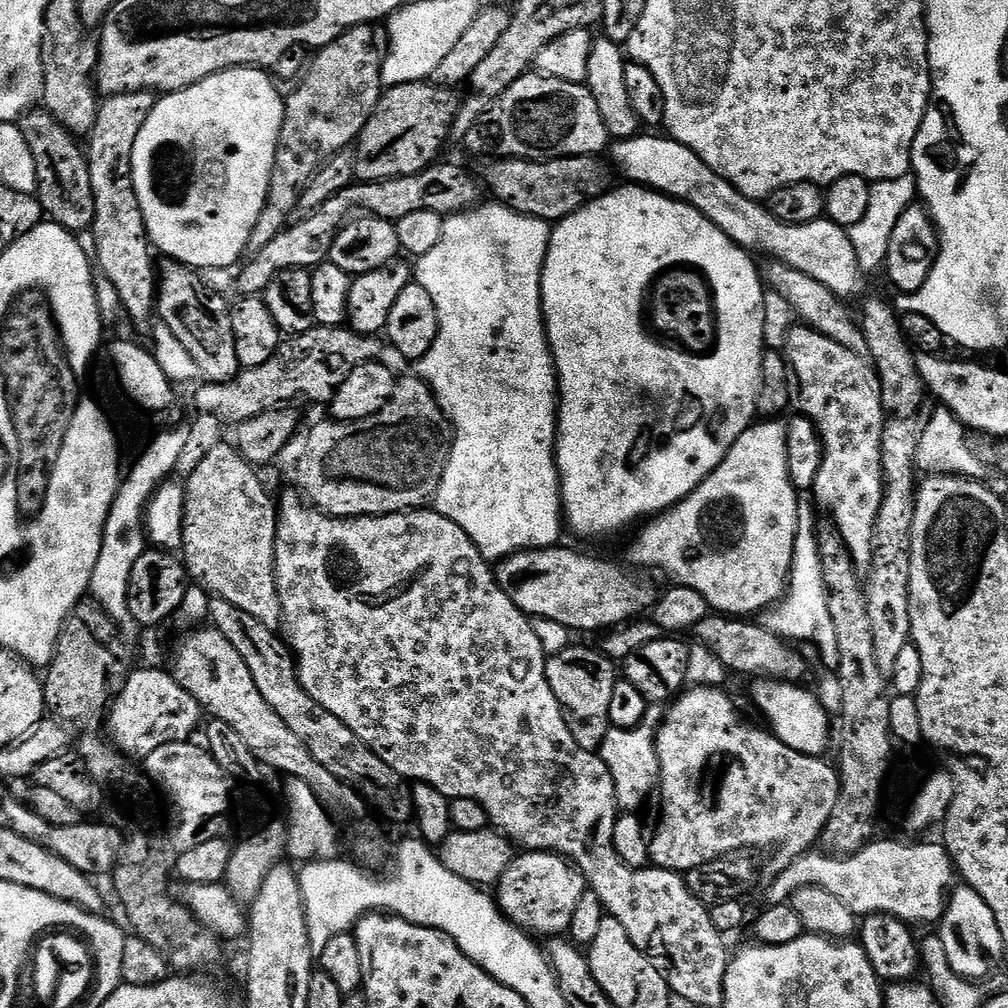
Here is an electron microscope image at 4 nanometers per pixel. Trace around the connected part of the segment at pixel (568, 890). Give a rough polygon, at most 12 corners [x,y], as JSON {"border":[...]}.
{"border":[[521,851],[495,885],[511,924],[560,938],[586,891],[554,852]]}

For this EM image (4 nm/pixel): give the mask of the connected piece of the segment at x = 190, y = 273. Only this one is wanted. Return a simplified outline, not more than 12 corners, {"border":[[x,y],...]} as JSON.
{"border":[[197,269],[158,272],[155,315],[207,383],[242,367],[229,301]]}

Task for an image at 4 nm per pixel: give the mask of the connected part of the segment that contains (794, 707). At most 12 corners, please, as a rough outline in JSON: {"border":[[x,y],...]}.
{"border":[[760,678],[752,700],[772,735],[823,757],[828,712],[796,682]]}

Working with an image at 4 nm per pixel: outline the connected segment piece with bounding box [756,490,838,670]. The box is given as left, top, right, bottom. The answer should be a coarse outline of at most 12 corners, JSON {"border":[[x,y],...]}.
{"border":[[799,492],[800,528],[785,596],[756,622],[818,646],[834,670],[838,636],[822,576],[815,493]]}

